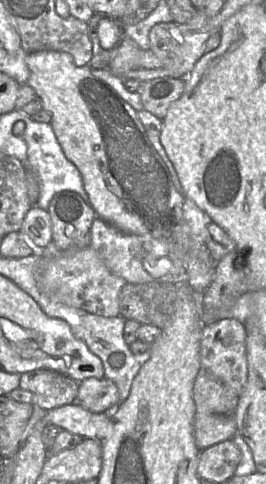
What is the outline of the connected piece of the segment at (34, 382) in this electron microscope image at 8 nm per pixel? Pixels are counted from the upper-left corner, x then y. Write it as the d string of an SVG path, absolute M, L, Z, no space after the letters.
M33 370L20 375L19 387L34 395L34 405L42 411L76 402L79 382L52 370Z

